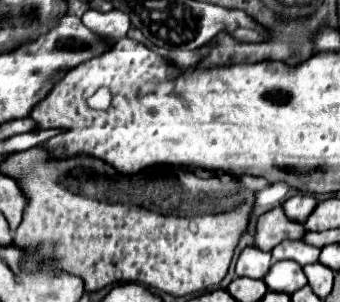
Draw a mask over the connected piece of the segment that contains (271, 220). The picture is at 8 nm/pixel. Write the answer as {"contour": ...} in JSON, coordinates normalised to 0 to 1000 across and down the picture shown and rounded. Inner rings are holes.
{"contour":[[[829,682],[759,715],[753,768],[747,768],[747,815],[794,834],[812,808],[835,795],[882,795],[894,775],[894,742],[859,735],[835,715]]]}

